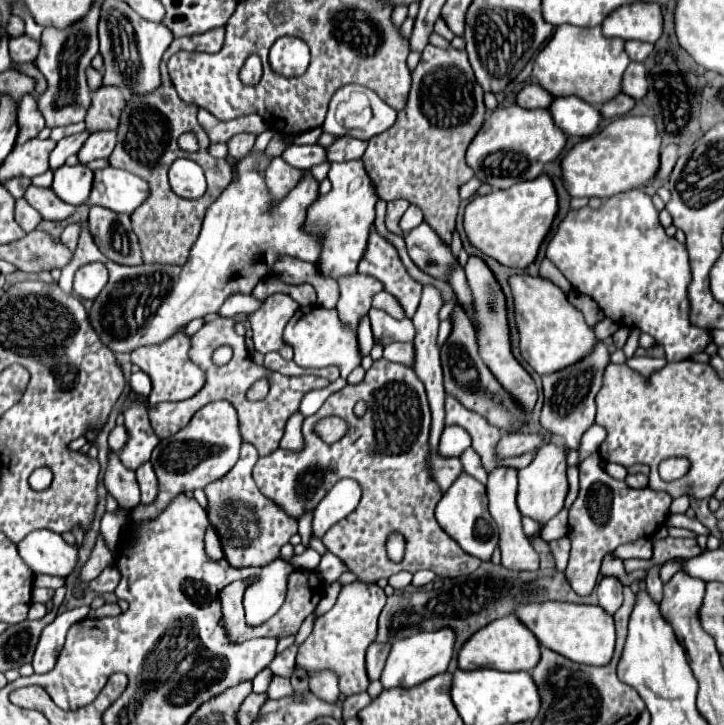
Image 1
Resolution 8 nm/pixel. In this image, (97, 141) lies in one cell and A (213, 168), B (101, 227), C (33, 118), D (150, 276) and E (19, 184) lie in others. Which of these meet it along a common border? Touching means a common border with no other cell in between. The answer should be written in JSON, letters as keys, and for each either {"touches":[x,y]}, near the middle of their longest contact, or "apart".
{"A":{"touches":[115,144]},"B":"apart","C":"apart","D":"apart","E":"apart"}

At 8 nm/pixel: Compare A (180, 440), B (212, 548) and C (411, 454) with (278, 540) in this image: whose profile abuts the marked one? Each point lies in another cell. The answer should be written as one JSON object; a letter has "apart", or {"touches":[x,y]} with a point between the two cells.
{"A":{"touches":[230,468]},"B":{"touches":[220,538]},"C":{"touches":[268,497]}}

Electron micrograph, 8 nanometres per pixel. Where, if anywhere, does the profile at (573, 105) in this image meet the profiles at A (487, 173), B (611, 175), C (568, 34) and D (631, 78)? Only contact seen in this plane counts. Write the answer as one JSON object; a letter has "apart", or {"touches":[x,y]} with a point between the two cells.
{"A":{"touches":[555,123]},"B":{"touches":[592,134]},"C":{"touches":[577,97]},"D":"apart"}

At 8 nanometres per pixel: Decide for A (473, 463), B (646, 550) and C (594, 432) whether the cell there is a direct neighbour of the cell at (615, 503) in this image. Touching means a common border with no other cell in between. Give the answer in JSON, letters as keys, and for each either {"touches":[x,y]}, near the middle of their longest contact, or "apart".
{"A":"apart","B":{"touches":[630,542]},"C":{"touches":[588,456]}}

